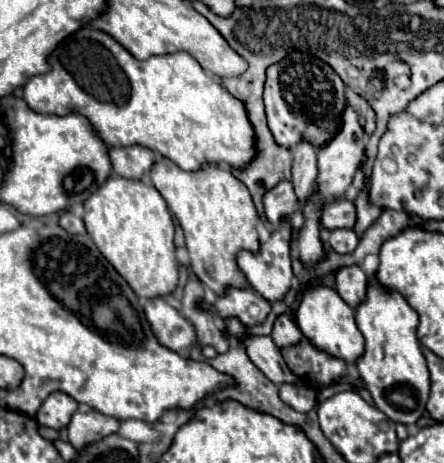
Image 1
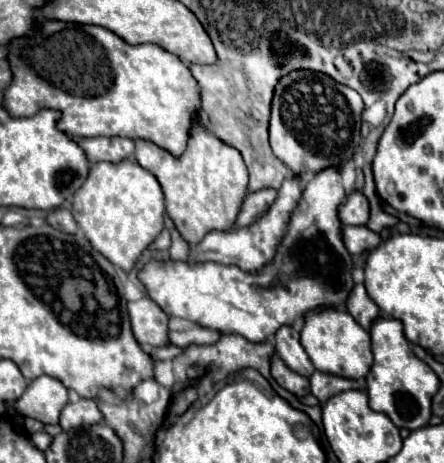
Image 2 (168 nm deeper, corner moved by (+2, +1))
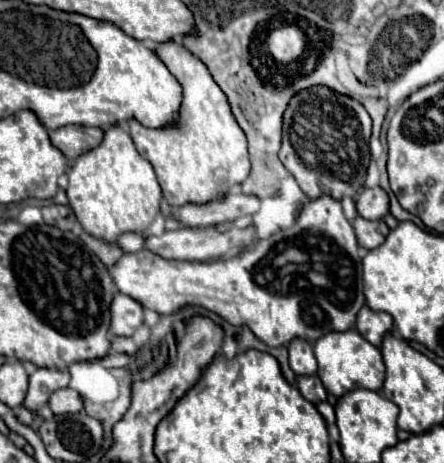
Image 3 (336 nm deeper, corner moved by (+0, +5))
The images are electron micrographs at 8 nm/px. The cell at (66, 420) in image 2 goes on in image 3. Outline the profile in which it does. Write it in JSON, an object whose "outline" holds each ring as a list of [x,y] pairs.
{"outline":[[[62,388],[62,390],[56,390],[54,394],[50,394],[48,406],[54,414],[74,414],[82,408],[82,398],[74,390]]]}

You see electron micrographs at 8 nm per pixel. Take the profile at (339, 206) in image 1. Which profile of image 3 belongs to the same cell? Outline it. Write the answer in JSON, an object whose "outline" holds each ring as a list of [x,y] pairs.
{"outline":[[[380,186],[364,188],[356,200],[356,208],[358,214],[366,220],[380,220],[390,210],[390,198]]]}

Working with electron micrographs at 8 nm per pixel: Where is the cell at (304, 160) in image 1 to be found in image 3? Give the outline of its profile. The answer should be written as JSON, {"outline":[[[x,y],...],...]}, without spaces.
{"outline":[[[246,226],[246,228],[230,228],[226,232],[220,232],[216,228],[178,228],[178,230],[168,230],[160,236],[144,236],[144,248],[166,258],[166,260],[208,260],[208,258],[216,258],[224,252],[228,252],[234,246],[248,246],[252,242],[252,234],[254,234],[254,226]]]}

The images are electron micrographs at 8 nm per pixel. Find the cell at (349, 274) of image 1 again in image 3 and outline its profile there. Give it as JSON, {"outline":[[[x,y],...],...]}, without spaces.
{"outline":[[[364,306],[358,312],[358,320],[356,320],[356,330],[376,348],[382,346],[382,340],[388,332],[394,330],[394,320],[390,314],[386,312],[374,312],[368,306]]]}

